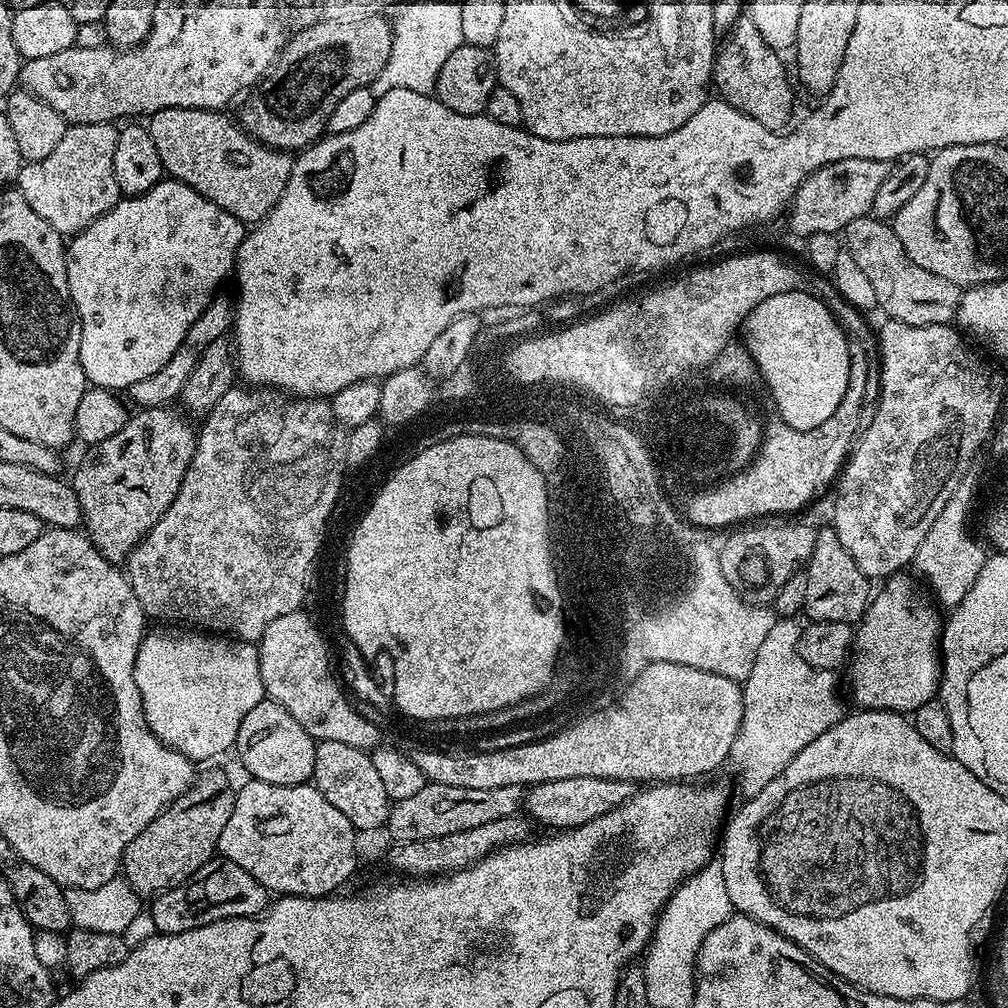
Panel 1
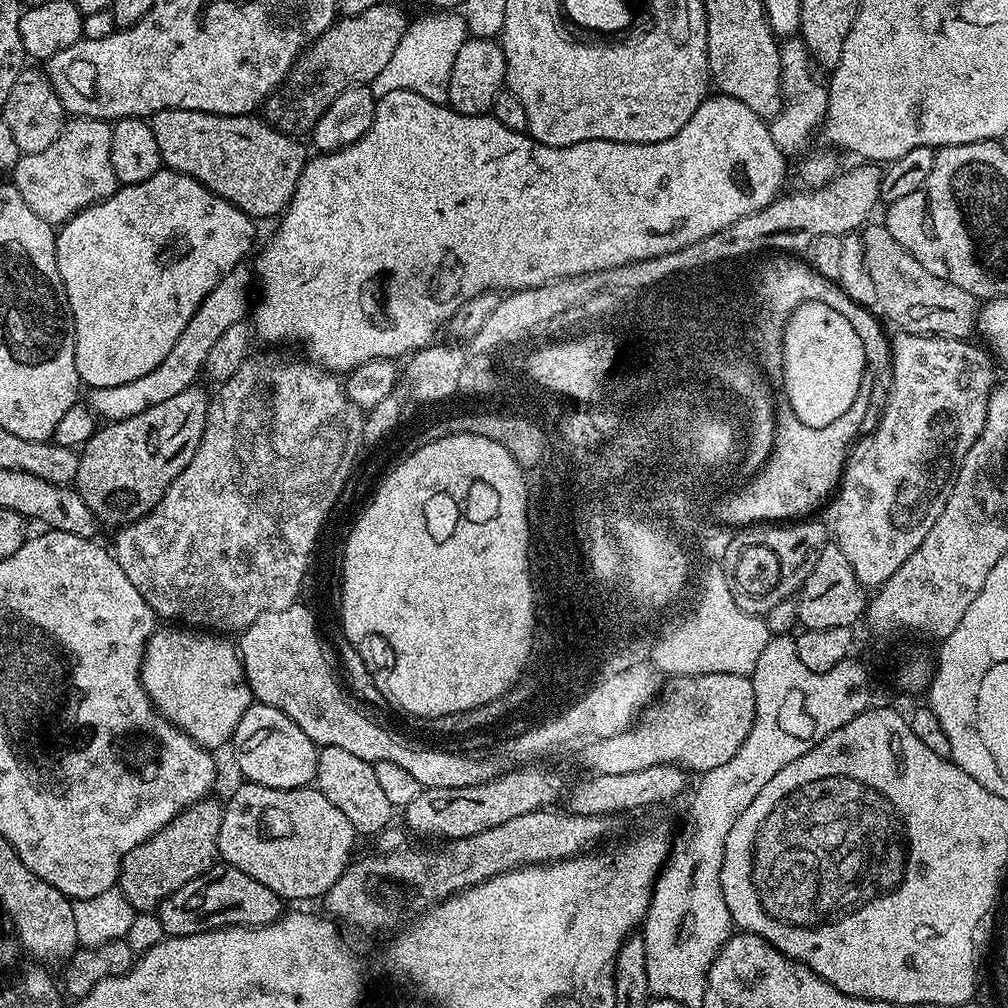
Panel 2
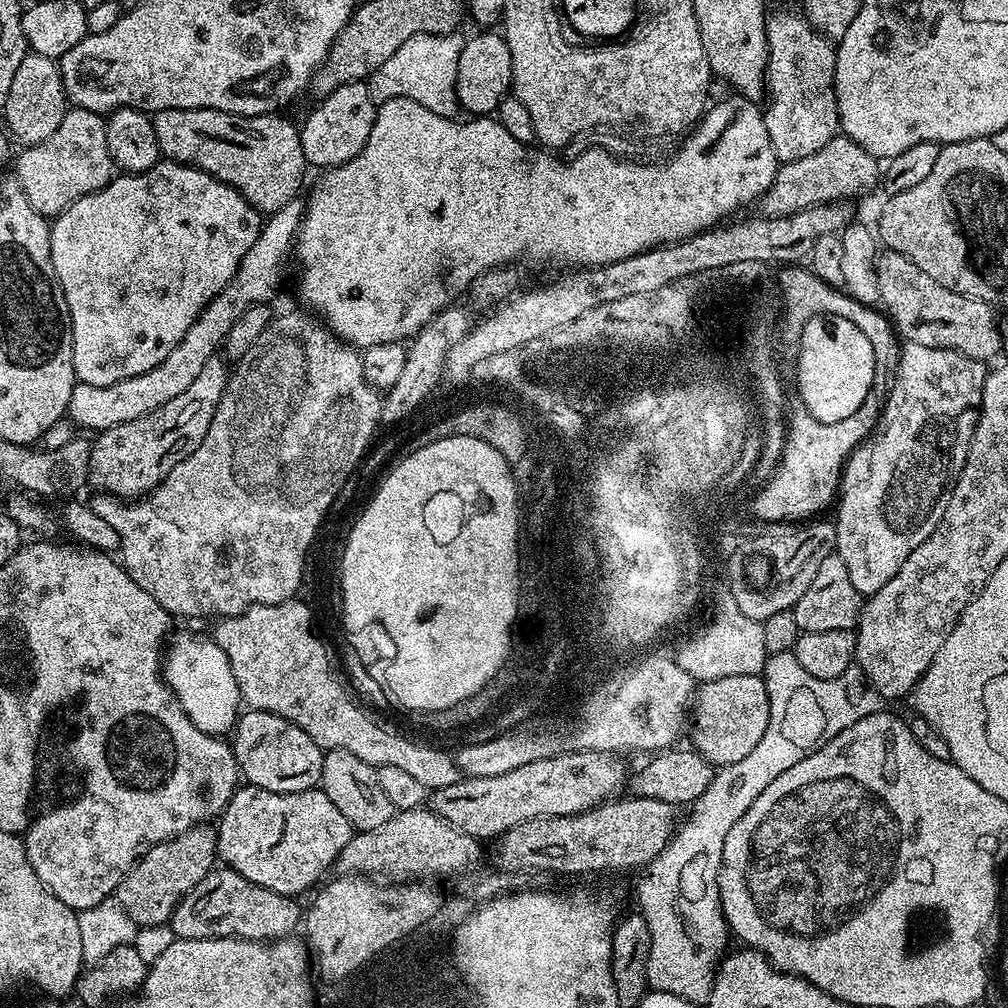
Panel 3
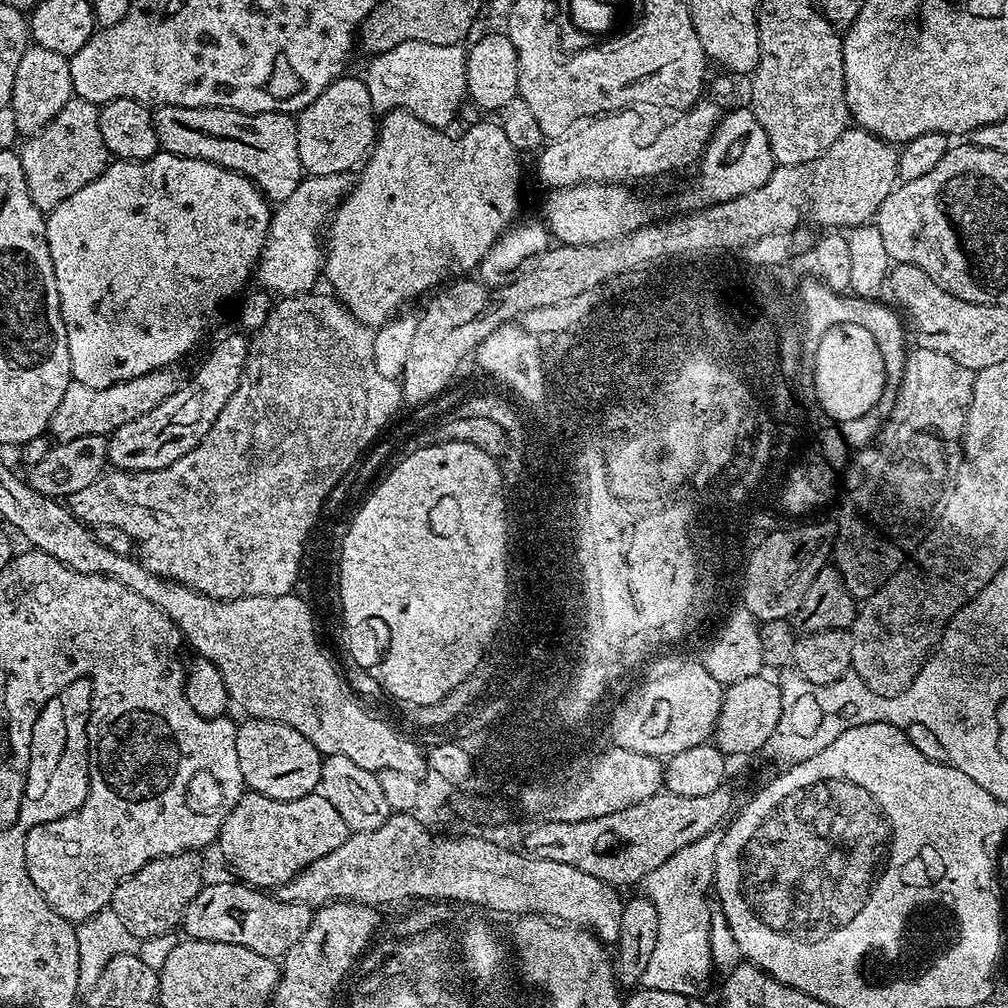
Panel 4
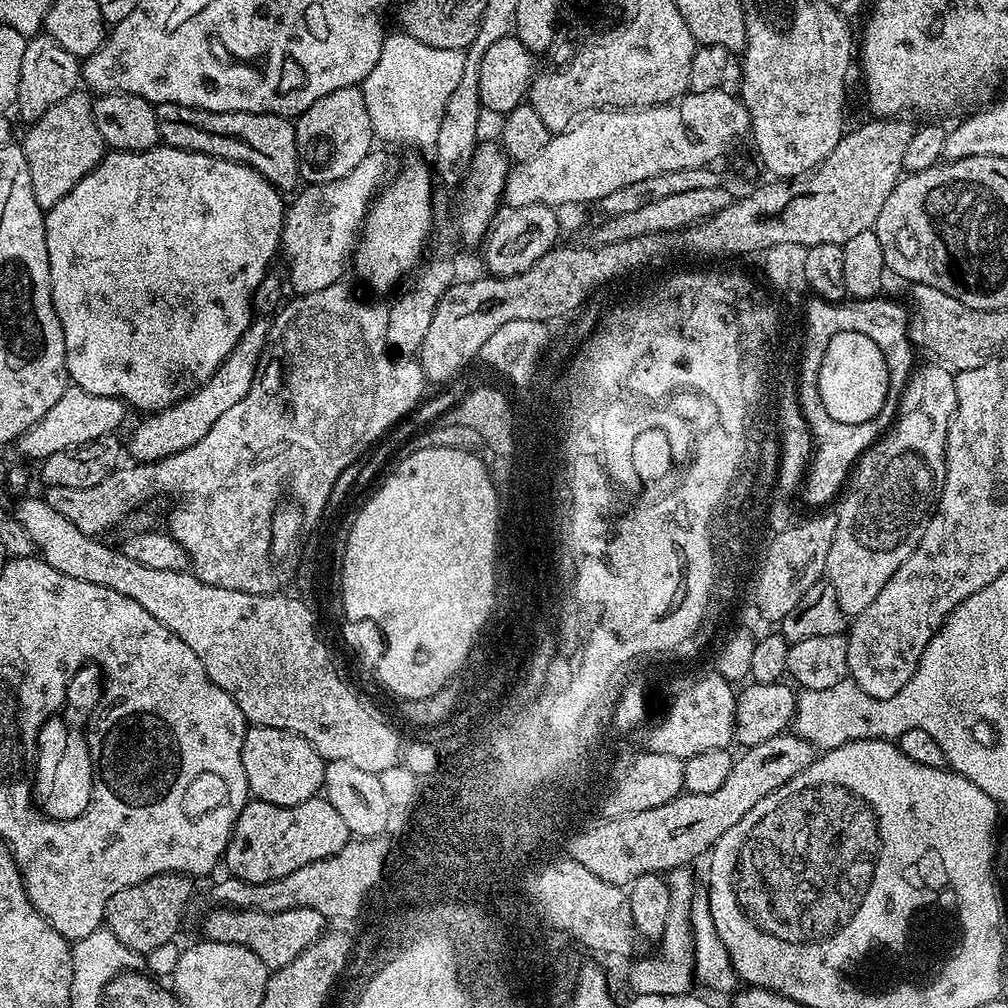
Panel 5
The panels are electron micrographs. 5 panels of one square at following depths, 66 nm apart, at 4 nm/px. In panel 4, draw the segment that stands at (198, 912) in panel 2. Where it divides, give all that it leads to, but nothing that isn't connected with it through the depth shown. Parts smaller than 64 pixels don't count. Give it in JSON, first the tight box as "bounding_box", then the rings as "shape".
{"bounding_box":[183,880,313,958],"shape":[[[220,880],[217,884],[205,883],[200,892],[194,894],[190,906],[186,906],[184,911],[183,935],[190,940],[246,946],[254,950],[254,954],[283,958],[290,946],[294,946],[294,942],[306,934],[313,909],[306,904],[282,902],[267,891],[232,880]]]}

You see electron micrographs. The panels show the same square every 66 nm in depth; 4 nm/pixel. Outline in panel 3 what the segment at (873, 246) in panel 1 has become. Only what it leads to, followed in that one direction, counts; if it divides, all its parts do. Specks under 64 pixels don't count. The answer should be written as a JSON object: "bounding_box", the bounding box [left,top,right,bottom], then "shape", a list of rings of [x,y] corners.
{"bounding_box":[878,251,1002,362],"shape":[[[881,251],[878,266],[878,294],[895,330],[907,343],[949,348],[975,360],[991,362],[1002,351],[1000,326],[993,305],[970,298],[934,282],[926,270],[897,252]]]}

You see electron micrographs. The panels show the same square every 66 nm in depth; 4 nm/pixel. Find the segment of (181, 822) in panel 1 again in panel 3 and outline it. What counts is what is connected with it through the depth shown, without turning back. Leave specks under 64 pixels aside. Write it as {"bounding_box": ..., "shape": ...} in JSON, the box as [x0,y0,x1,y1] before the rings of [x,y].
{"bounding_box":[114,823,217,928],"shape":[[[211,823],[197,824],[174,838],[155,844],[148,853],[133,864],[131,870],[122,878],[114,893],[114,899],[130,914],[132,921],[141,928],[158,926],[171,921],[178,902],[217,863],[216,828]]]}

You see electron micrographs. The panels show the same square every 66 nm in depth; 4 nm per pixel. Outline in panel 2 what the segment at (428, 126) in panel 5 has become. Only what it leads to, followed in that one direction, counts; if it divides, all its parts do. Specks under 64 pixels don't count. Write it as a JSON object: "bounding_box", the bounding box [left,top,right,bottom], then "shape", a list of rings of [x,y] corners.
{"bounding_box":[370,10,466,104],"shape":[[[440,10],[428,15],[432,16],[413,19],[409,23],[408,29],[402,34],[402,42],[398,42],[398,50],[394,50],[382,74],[372,80],[370,87],[377,98],[394,90],[410,90],[414,94],[422,94],[422,98],[430,98],[430,102],[435,104],[447,101],[450,69],[466,39],[464,18],[452,10]]]}

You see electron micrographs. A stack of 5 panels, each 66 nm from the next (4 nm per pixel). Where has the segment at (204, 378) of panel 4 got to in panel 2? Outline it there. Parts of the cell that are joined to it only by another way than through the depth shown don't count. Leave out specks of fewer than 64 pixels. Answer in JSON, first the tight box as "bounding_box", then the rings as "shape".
{"bounding_box":[74,386,209,526],"shape":[[[200,386],[182,390],[182,394],[174,394],[167,402],[158,402],[158,406],[150,406],[150,410],[142,410],[142,414],[134,414],[134,418],[113,420],[105,423],[79,449],[78,474],[74,481],[76,493],[90,506],[101,525],[116,524],[123,526],[132,524],[148,515],[160,499],[166,494],[170,482],[190,466],[190,458],[198,450],[202,442],[202,434],[208,417],[209,393],[204,393]]]}

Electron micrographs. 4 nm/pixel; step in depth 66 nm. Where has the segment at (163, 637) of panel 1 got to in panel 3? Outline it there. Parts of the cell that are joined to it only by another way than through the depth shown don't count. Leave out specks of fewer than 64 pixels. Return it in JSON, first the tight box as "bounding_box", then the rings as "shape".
{"bounding_box":[162,632,242,737],"shape":[[[180,632],[174,636],[167,641],[162,656],[162,675],[169,690],[178,698],[182,710],[186,710],[190,722],[194,722],[198,730],[218,737],[231,733],[241,715],[242,701],[226,654],[211,635],[195,636],[192,632]]]}

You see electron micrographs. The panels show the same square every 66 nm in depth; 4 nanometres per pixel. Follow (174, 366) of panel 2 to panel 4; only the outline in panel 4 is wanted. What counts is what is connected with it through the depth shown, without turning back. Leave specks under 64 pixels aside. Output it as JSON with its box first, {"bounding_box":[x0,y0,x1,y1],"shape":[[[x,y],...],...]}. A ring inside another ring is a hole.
{"bounding_box":[51,171,354,442],"shape":[[[351,171],[321,176],[305,175],[298,190],[294,190],[290,198],[275,205],[266,242],[260,252],[260,261],[254,269],[254,280],[260,283],[257,285],[263,291],[283,298],[303,296],[317,287],[316,279],[321,279],[324,262],[322,229],[341,200],[351,192],[353,183],[354,176]],[[175,367],[161,368],[159,372],[142,374],[138,378],[130,378],[105,388],[86,386],[73,379],[66,386],[66,394],[62,394],[62,402],[58,402],[58,410],[54,410],[51,435],[60,442],[83,436],[111,436],[114,430],[118,430],[118,426],[126,426],[126,422],[134,422],[134,418],[150,414],[154,406],[162,406],[166,398],[173,396],[182,383],[182,376],[176,371]]]}

